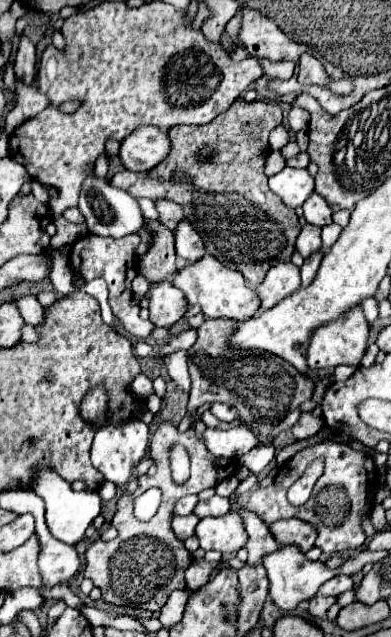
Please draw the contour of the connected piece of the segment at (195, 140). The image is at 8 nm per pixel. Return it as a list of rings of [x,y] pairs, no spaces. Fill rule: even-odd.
[[[238,97],[228,111],[220,113],[216,119],[212,119],[206,125],[172,127],[170,129],[172,149],[168,157],[162,163],[158,163],[158,167],[146,173],[122,171],[122,173],[116,173],[110,183],[114,187],[128,191],[132,197],[148,197],[148,199],[164,197],[178,203],[184,211],[184,219],[204,239],[206,253],[214,255],[226,267],[240,271],[248,281],[248,285],[256,287],[272,265],[290,261],[294,253],[294,241],[300,233],[298,215],[294,213],[294,209],[284,207],[284,201],[270,191],[268,177],[264,175],[264,161],[270,151],[268,135],[280,123],[282,123],[282,111],[278,103],[268,103],[268,101],[246,103],[242,97]],[[204,147],[212,147],[212,155],[208,159],[202,159],[200,155],[200,149]]]

